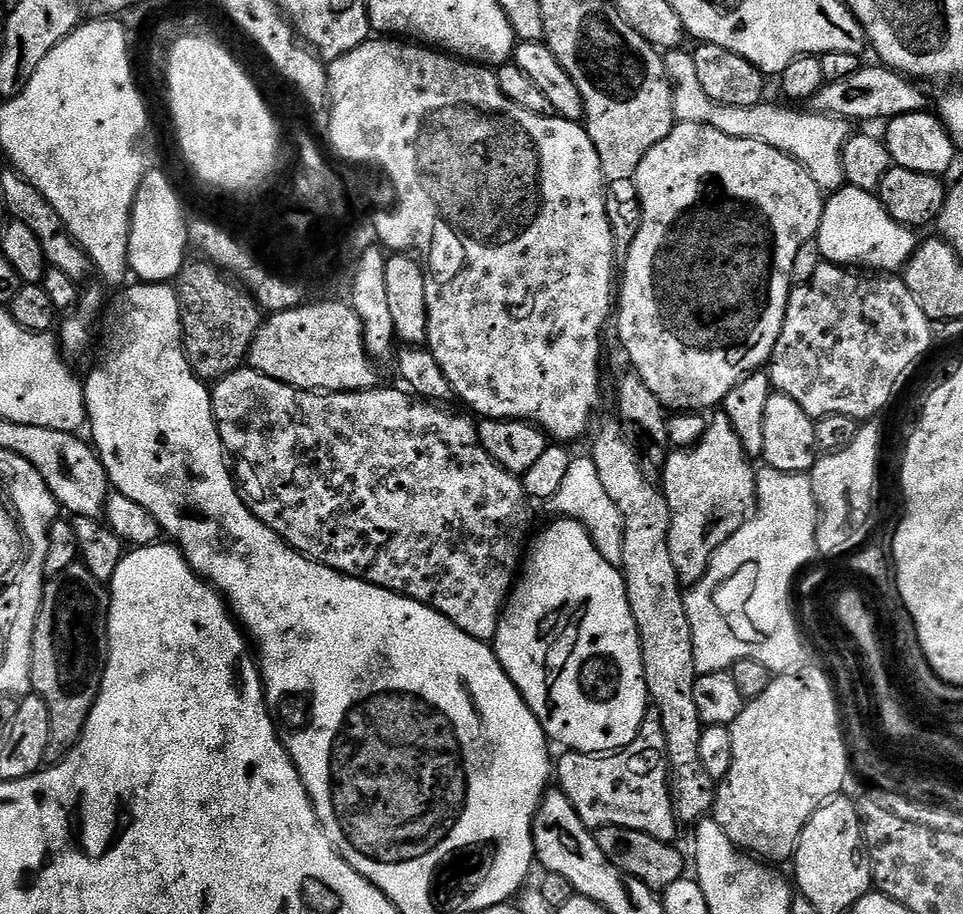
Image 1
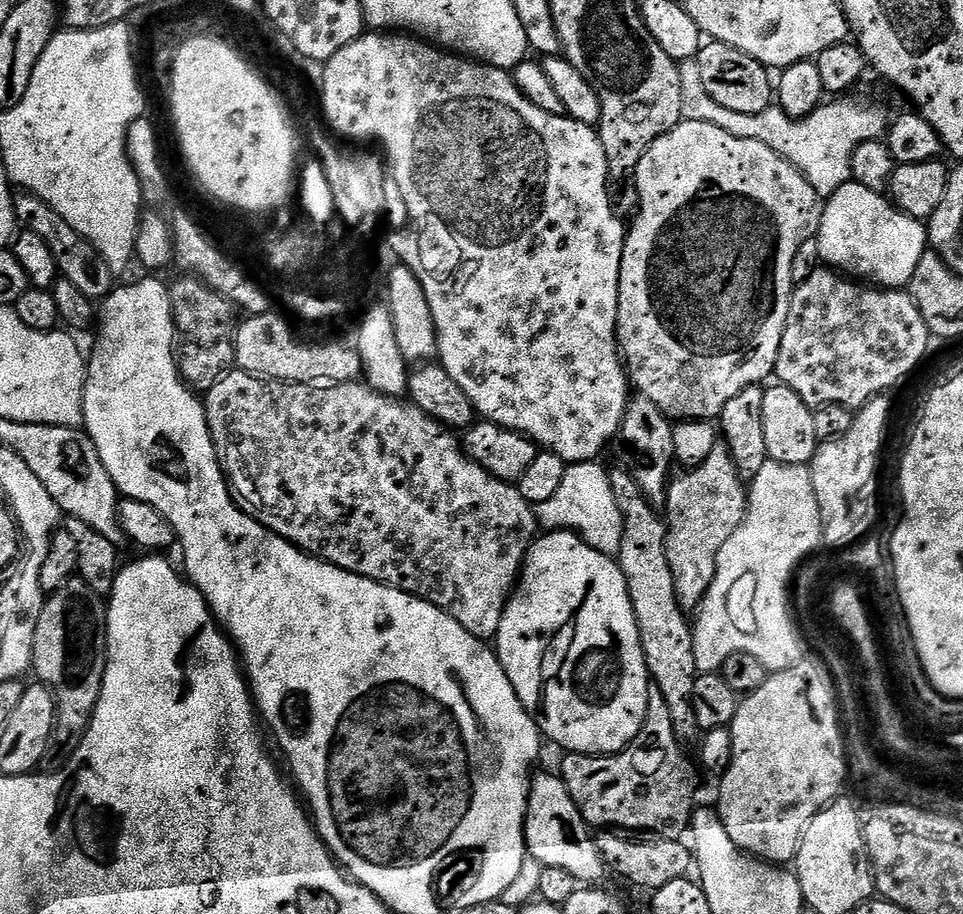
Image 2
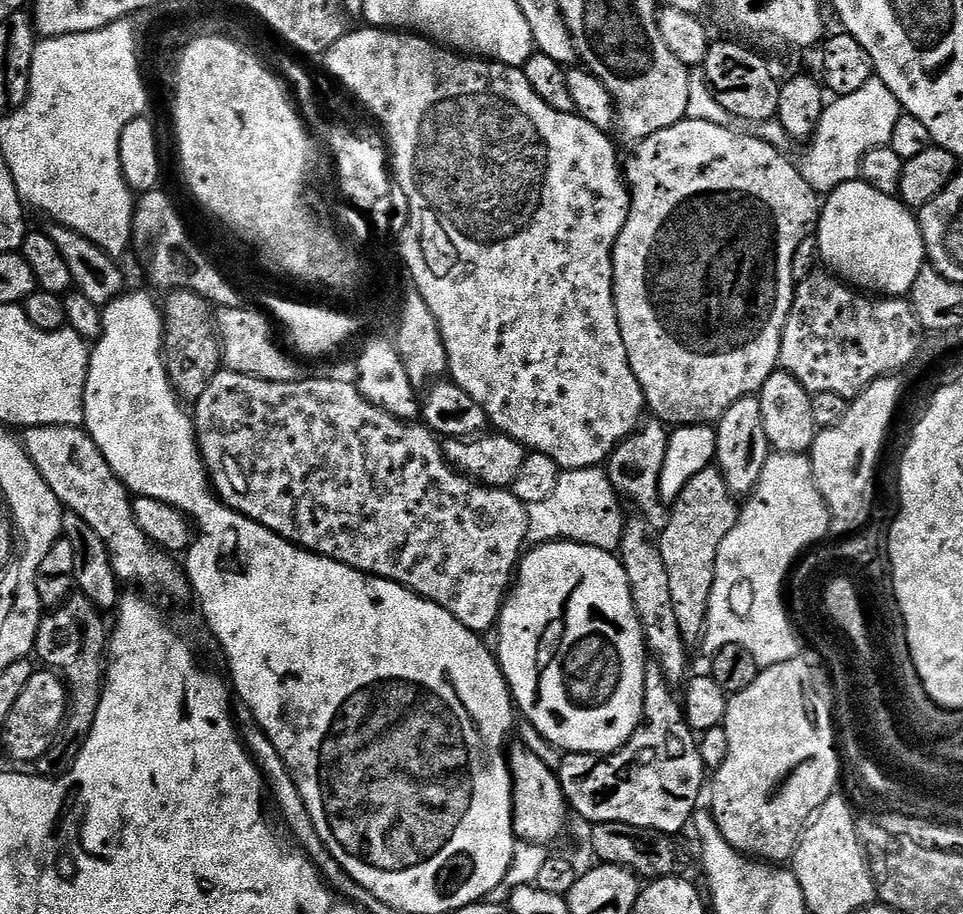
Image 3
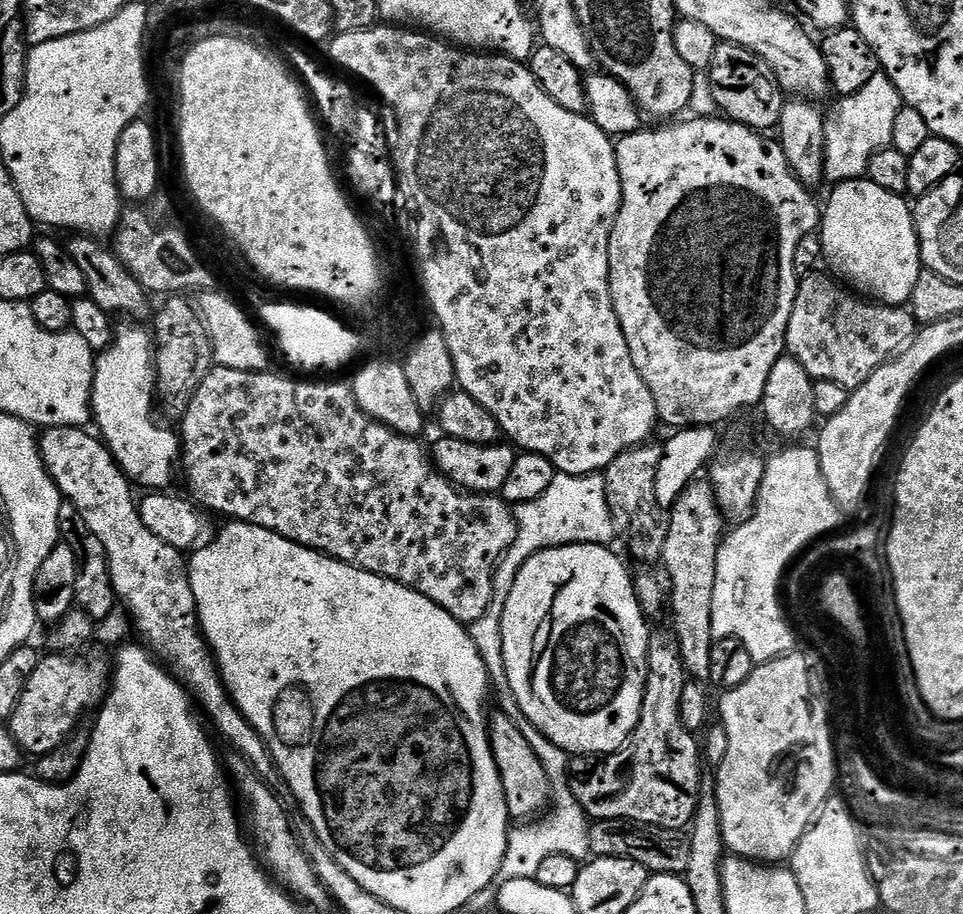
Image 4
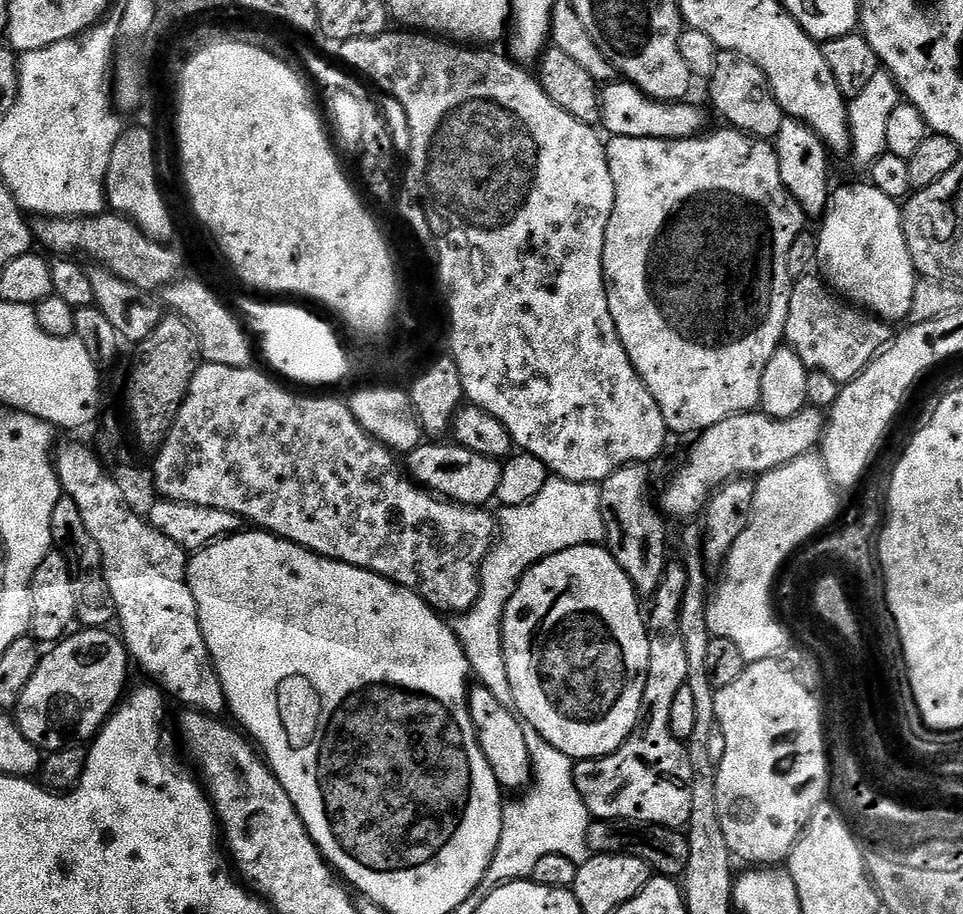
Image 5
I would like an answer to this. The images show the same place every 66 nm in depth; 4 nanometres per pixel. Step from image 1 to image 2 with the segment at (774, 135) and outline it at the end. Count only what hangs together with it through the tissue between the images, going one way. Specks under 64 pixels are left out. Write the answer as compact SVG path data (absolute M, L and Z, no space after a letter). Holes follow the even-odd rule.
M695 60L679 61L680 77L682 78L682 114L684 119L694 122L710 122L726 134L734 134L734 138L746 138L750 142L762 142L762 146L770 146L774 154L786 158L792 165L802 173L814 186L814 190L821 198L833 196L843 184L852 180L852 159L858 146L862 142L879 140L887 133L890 127L890 116L887 116L876 104L855 104L852 98L836 98L831 102L825 102L801 120L791 118L778 106L762 110L762 114L738 114L734 110L726 110L719 102L714 102L710 94L706 94L706 86L702 86L702 70L696 68Z

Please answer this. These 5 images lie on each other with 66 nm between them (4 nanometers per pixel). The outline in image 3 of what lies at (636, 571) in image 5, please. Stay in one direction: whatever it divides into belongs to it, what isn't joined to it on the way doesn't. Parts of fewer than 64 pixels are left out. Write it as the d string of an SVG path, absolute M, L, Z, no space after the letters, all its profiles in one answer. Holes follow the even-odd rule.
M652 418L641 423L640 427L627 436L618 445L606 461L606 471L614 486L616 495L628 500L634 507L640 508L639 515L649 522L663 521L666 516L665 501L660 499L660 475L662 466L666 466L666 446L670 435L669 429L659 420Z

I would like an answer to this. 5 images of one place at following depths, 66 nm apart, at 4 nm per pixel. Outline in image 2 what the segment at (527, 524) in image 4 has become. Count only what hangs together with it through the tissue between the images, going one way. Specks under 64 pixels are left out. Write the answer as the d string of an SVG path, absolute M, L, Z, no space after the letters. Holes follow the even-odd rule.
M600 462L569 464L562 486L546 502L535 505L536 519L541 529L549 532L574 532L594 550L604 556L619 557L624 519L610 486L610 472Z

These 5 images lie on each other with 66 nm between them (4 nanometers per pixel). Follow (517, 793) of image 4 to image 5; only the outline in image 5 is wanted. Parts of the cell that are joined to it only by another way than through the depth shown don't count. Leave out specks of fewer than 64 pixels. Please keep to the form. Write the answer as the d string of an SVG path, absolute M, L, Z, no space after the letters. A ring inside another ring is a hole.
M479 682L468 689L468 709L482 754L486 754L486 762L490 762L490 770L494 770L494 778L498 778L501 789L508 791L509 788L512 794L527 789L532 783L532 763L526 750L526 738L522 738L521 717L513 709L502 706L502 702Z

